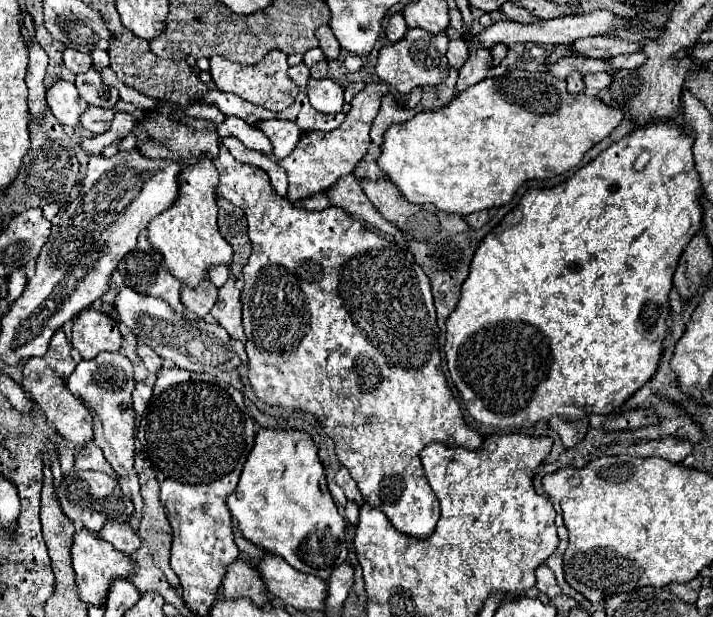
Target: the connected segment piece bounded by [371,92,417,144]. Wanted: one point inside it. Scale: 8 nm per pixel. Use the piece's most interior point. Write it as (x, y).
(391, 111)

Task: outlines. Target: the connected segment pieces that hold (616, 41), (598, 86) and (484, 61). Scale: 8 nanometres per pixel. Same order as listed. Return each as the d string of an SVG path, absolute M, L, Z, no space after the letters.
M591 36L591 38L575 40L571 44L571 50L575 50L575 54L585 56L585 58L607 60L611 56L639 52L641 44L631 42L631 40L621 40L619 36Z
M597 72L597 74L587 74L583 76L585 84L587 84L587 90L603 90L611 84L611 74L609 72Z
M471 38L465 40L467 48L469 48L469 58L463 64L463 68L459 70L459 80L457 80L457 92L477 84L479 80L483 80L487 76L487 70L491 68L493 56L491 50L481 46L479 42L473 42Z

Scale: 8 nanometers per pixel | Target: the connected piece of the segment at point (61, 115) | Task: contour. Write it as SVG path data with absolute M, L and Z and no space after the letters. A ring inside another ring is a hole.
M57 80L51 88L47 88L47 104L53 112L53 116L59 120L63 126L77 126L79 116L83 110L87 110L87 102L79 96L75 84L67 80Z

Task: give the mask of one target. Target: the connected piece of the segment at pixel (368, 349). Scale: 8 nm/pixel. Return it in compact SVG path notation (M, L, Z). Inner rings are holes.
M221 146L219 156L213 158L213 164L219 170L217 194L245 210L247 222L249 222L249 238L253 244L249 262L243 268L245 288L241 292L243 326L245 326L245 334L247 334L245 348L247 348L247 358L249 358L247 378L249 378L253 392L257 394L257 398L263 404L279 406L289 412L313 414L319 420L319 424L323 426L325 434L335 442L337 458L343 466L349 468L353 480L357 482L357 486L361 490L363 500L367 504L379 508L399 532L403 532L411 538L417 538L417 540L427 540L433 534L435 524L439 520L439 502L437 502L431 486L427 486L425 476L423 476L425 472L423 472L421 458L419 458L423 446L439 442L445 446L463 446L467 450L477 450L483 444L483 436L479 432L467 428L467 424L461 416L459 404L453 398L453 392L447 386L447 380L445 380L445 374L441 368L441 356L439 356L439 344L437 344L439 328L435 322L435 306L433 306L433 296L431 296L431 288L429 288L429 278L425 276L425 272L421 270L421 266L415 262L413 254L407 248L403 248L387 238L381 238L373 230L367 230L361 222L353 220L343 208L329 206L319 212L307 212L303 208L295 208L287 198L279 198L279 194L275 194L265 172L261 172L259 168L249 166L249 164L237 164L237 160L229 154L229 150L225 146Z

